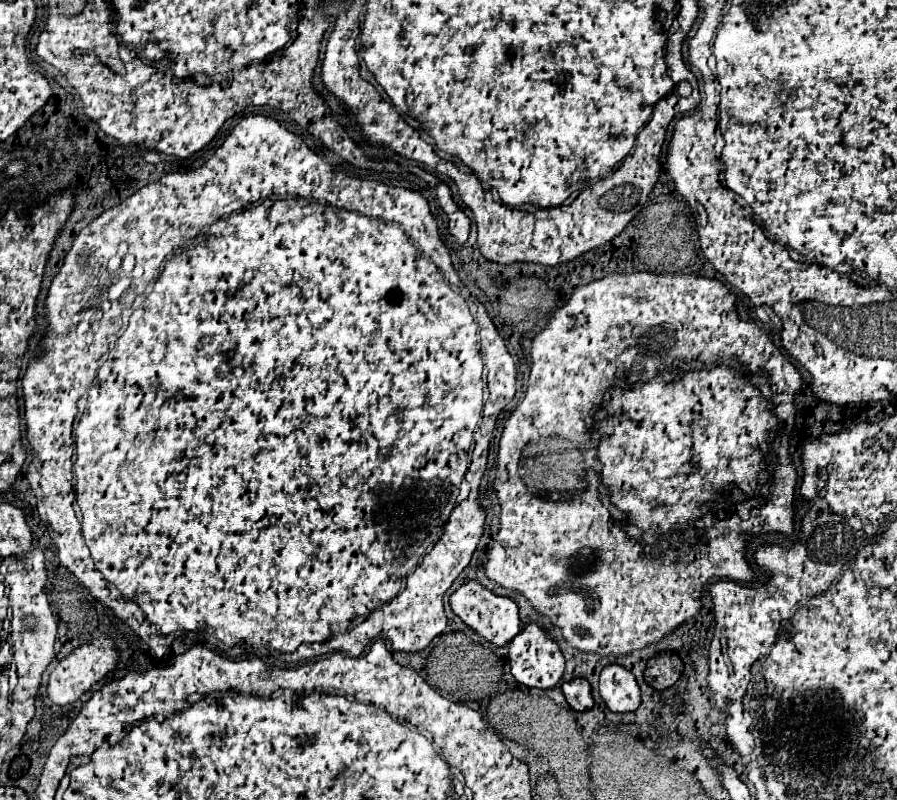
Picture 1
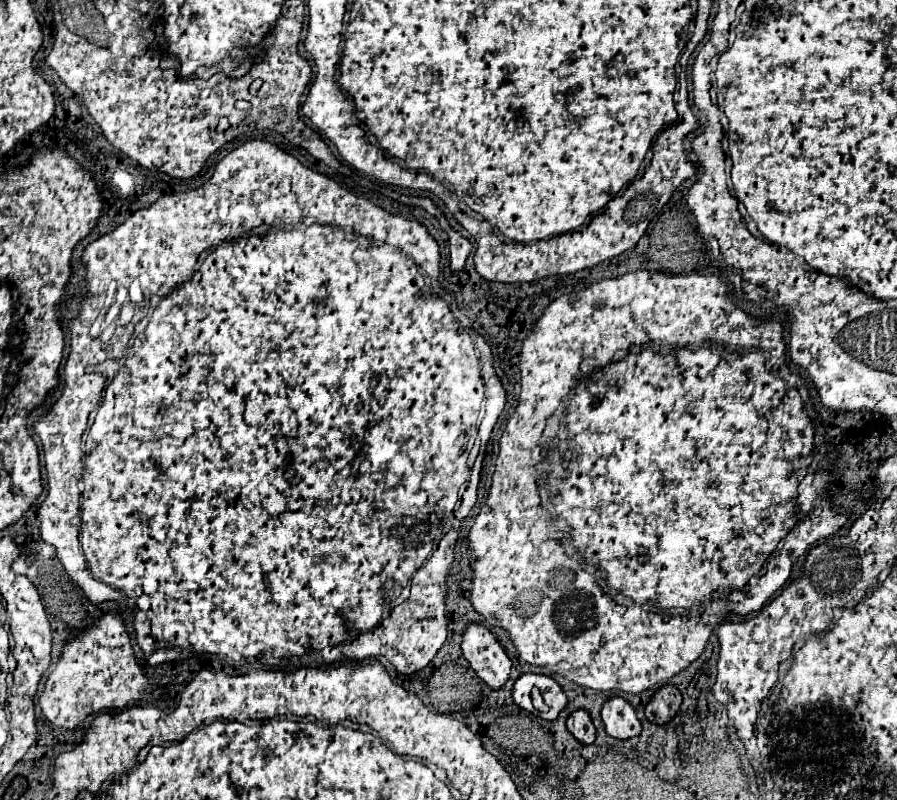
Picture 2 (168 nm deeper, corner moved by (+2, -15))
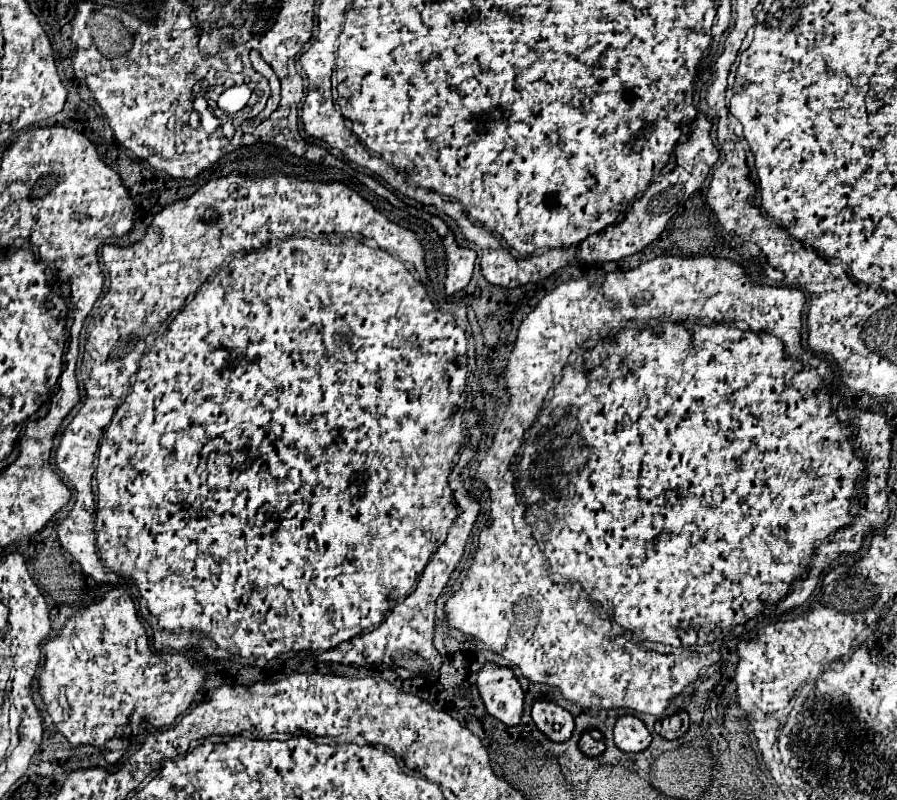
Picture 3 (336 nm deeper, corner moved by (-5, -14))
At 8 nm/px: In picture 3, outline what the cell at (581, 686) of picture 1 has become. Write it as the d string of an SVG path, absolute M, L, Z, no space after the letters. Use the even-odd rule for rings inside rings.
M585 729L581 739L579 739L579 749L589 755L589 757L597 757L603 753L605 743L603 743L603 735L597 729Z

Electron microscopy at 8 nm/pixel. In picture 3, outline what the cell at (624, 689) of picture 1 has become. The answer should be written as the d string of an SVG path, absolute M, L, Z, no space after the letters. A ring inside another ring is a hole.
M635 715L617 717L613 733L615 733L615 745L627 753L643 751L651 743L651 733L647 731L645 723Z

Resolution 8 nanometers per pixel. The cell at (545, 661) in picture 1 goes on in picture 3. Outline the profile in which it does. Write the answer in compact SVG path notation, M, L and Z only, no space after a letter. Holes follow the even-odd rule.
M539 695L533 701L531 717L535 725L551 739L551 741L567 741L573 731L573 715L559 707L549 695Z

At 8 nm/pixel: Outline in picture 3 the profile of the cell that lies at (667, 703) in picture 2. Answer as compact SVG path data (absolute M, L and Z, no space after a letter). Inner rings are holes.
M679 709L677 713L663 717L663 719L659 719L659 723L655 723L655 731L665 739L677 739L687 729L689 729L689 715L683 709Z

